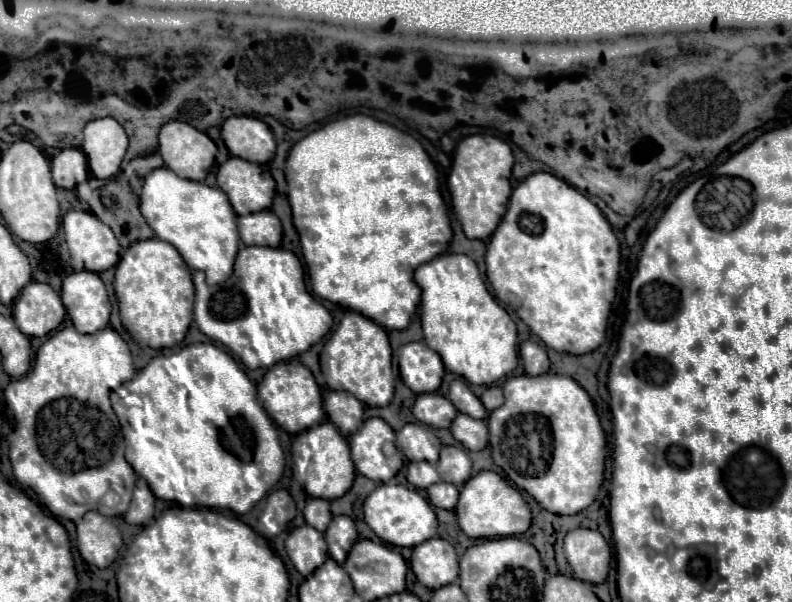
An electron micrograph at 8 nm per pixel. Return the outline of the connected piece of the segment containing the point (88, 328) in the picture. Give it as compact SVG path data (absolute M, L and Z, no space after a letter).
M87 270L73 272L63 280L63 306L81 334L93 334L109 326L111 304L103 280Z

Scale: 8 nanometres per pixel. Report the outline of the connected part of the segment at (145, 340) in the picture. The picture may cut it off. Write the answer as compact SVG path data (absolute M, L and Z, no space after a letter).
M151 238L131 244L115 270L115 294L121 322L141 346L171 348L183 342L193 320L195 288L191 270L169 242Z

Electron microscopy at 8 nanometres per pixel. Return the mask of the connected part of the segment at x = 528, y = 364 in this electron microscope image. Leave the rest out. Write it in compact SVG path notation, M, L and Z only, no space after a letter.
M529 340L527 342L521 342L519 354L523 358L523 366L525 366L525 372L529 376L539 376L539 374L545 374L549 370L547 352L539 344L529 342Z

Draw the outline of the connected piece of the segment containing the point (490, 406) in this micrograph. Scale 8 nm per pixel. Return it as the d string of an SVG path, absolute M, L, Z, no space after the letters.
M489 386L489 388L483 392L481 402L483 402L483 406L485 406L489 412L495 410L495 408L501 406L501 402L503 402L503 390L501 390L499 386Z

